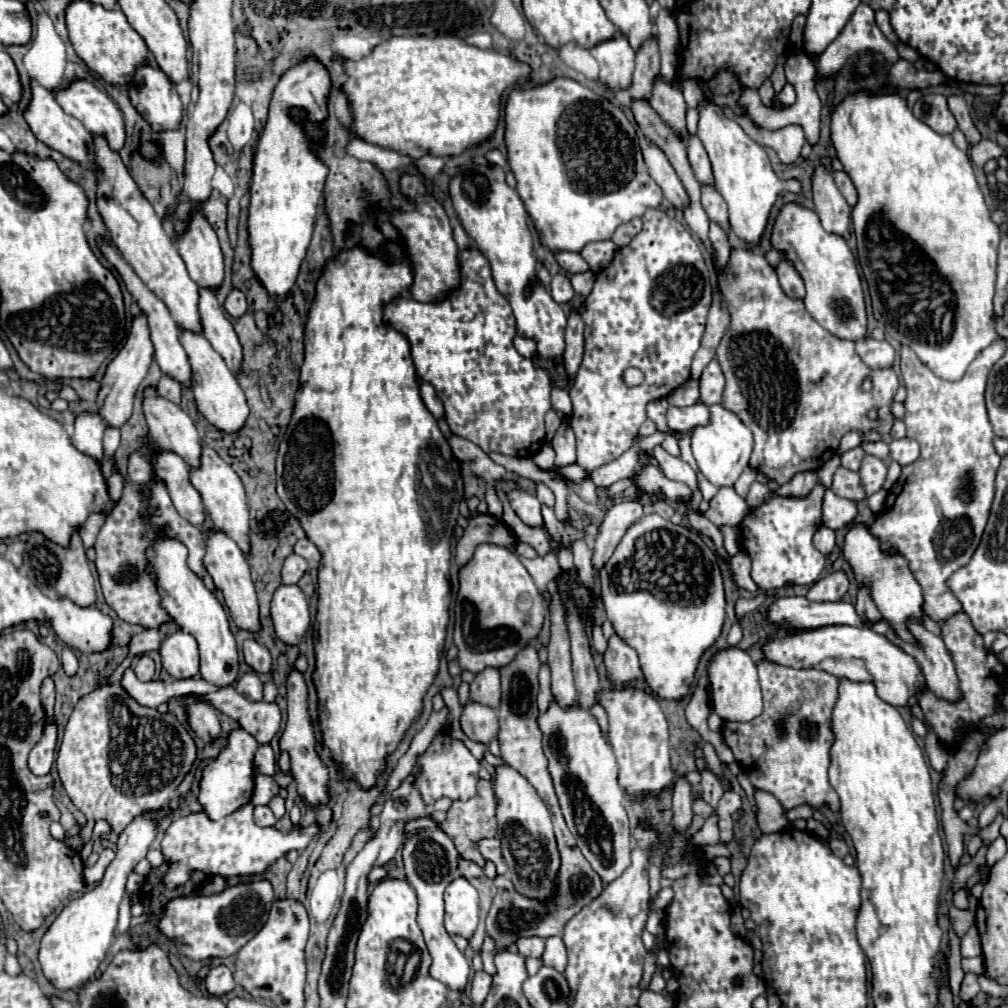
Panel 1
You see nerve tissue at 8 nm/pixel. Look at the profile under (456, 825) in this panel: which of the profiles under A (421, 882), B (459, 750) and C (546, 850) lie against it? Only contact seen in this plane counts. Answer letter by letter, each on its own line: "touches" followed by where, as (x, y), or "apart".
A: touches (451, 840)
B: touches (471, 797)
C: touches (495, 808)

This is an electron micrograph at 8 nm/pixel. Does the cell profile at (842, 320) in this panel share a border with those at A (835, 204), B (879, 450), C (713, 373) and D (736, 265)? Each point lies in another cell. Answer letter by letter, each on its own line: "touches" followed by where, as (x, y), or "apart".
A: touches (824, 228)
B: apart
C: apart
D: touches (822, 326)

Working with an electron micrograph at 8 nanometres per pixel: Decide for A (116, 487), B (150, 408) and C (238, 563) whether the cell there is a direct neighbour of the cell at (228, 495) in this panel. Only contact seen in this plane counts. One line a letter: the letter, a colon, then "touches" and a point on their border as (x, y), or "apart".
A: apart
B: touches (199, 457)
C: touches (230, 537)

